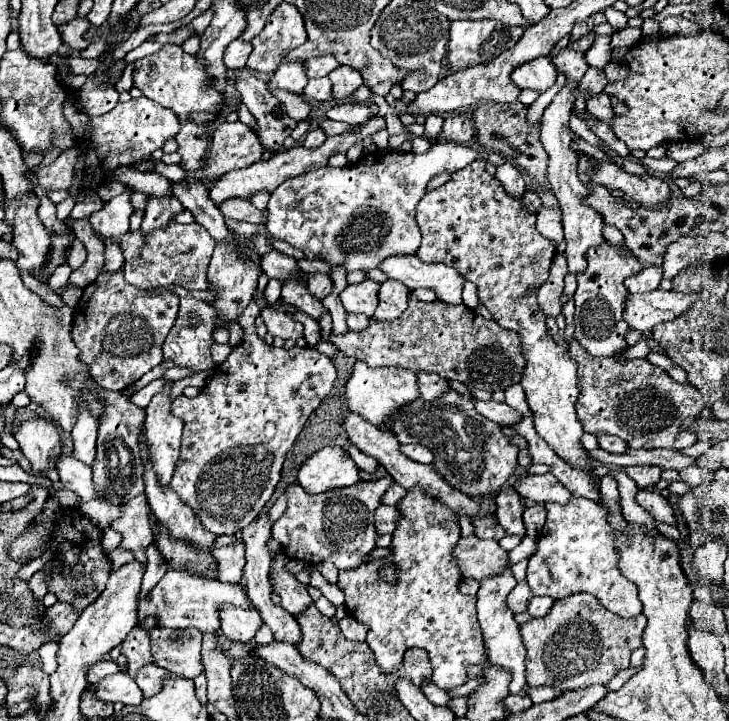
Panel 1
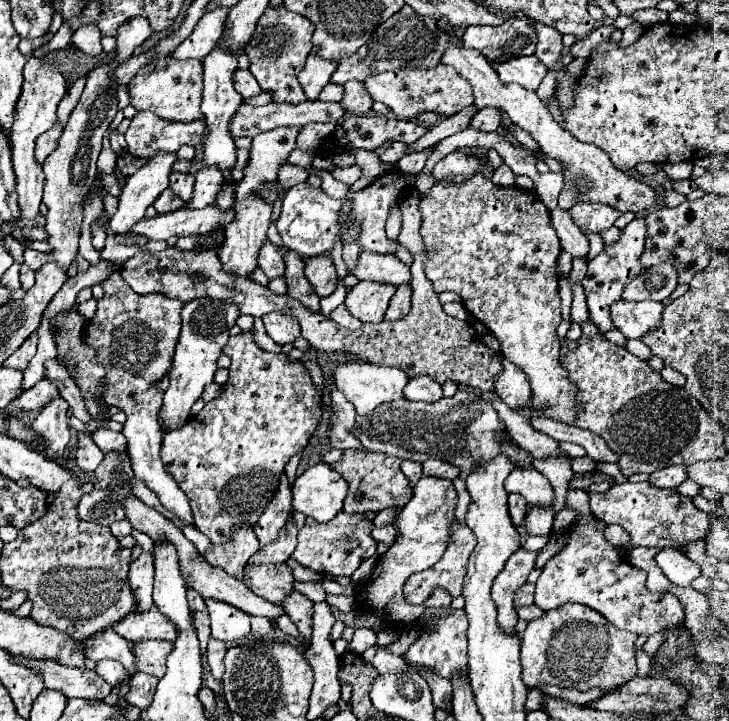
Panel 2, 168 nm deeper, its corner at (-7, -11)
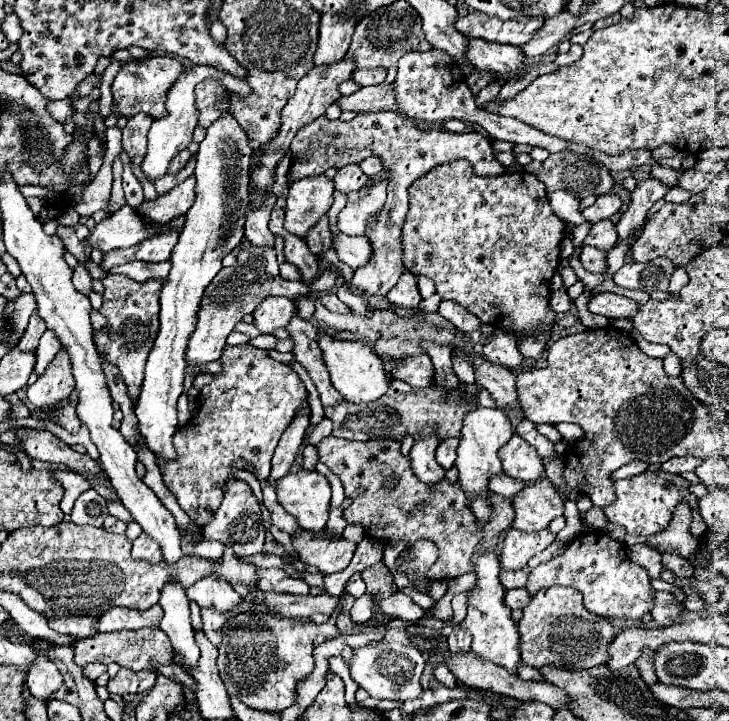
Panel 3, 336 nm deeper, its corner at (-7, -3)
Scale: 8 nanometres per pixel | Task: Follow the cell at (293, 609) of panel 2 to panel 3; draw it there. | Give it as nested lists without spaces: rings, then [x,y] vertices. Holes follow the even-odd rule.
[[[259,568],[259,590],[271,590],[271,592],[283,592],[283,594],[309,594],[309,586],[303,580],[295,580],[287,576],[279,568]]]

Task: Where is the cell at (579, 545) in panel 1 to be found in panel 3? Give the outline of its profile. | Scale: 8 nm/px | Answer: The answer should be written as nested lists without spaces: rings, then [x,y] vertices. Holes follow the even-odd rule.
[[[605,532],[575,536],[563,554],[531,570],[529,584],[525,588],[529,594],[535,594],[551,586],[569,586],[579,590],[583,594],[585,608],[599,616],[641,620],[655,606],[655,590],[645,568],[631,562],[623,550],[623,544]]]

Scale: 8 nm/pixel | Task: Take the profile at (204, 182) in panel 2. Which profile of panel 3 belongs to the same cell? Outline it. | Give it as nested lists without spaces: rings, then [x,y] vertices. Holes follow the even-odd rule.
[[[191,174],[183,184],[175,186],[165,196],[157,196],[157,200],[153,200],[153,202],[143,202],[139,206],[139,212],[145,218],[149,218],[149,220],[153,220],[157,224],[165,224],[171,218],[185,214],[193,206],[193,200],[195,200],[195,184],[197,184],[197,180]]]

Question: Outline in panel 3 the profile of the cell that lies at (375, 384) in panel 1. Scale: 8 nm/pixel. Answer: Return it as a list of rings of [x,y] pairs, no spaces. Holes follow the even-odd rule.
[[[319,334],[319,346],[325,356],[325,364],[329,368],[331,382],[345,396],[345,400],[353,404],[365,404],[365,402],[381,398],[383,392],[389,388],[391,374],[385,370],[381,356],[377,356],[371,346],[361,344],[361,342],[333,340],[331,336],[325,336],[325,334]]]

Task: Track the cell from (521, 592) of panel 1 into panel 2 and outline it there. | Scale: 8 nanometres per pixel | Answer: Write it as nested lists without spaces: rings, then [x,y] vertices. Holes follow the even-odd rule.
[[[525,582],[525,584],[515,592],[515,598],[513,598],[515,606],[529,606],[529,604],[533,604],[533,590],[535,590],[535,584]]]

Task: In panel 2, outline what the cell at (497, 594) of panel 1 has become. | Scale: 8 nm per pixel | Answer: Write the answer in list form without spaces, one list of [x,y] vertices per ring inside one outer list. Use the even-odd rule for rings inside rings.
[[[519,548],[513,552],[513,556],[507,560],[503,572],[493,582],[493,600],[497,604],[497,622],[501,628],[505,628],[507,634],[515,632],[517,614],[513,610],[513,592],[527,582],[529,572],[535,568],[539,552],[527,552],[525,548]]]

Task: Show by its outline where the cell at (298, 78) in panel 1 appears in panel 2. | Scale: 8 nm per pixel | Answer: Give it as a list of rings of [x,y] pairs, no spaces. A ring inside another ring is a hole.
[[[317,48],[311,50],[305,68],[299,72],[299,82],[303,86],[303,92],[309,100],[315,100],[319,92],[331,82],[333,70],[337,70],[337,60],[325,60],[319,56]]]

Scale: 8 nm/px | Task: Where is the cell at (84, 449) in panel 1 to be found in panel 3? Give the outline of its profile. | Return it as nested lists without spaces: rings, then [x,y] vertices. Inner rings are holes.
[[[45,332],[39,340],[39,346],[35,350],[37,356],[37,364],[35,364],[35,372],[37,376],[43,376],[45,370],[49,368],[49,364],[55,360],[57,352],[61,350],[61,344],[57,344],[57,336],[53,336],[53,332]]]

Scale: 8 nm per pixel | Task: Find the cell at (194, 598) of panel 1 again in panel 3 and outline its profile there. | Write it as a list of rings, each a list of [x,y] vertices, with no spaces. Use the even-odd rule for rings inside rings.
[[[159,604],[147,610],[133,610],[133,608],[109,608],[99,622],[99,632],[115,632],[115,630],[137,630],[137,628],[157,628],[159,626]]]

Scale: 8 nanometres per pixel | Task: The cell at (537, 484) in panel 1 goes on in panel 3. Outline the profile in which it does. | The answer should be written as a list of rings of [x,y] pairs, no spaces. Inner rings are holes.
[[[515,434],[509,444],[505,444],[505,450],[501,450],[501,462],[507,476],[523,482],[535,482],[545,472],[543,460],[537,456],[535,448],[519,434]]]

